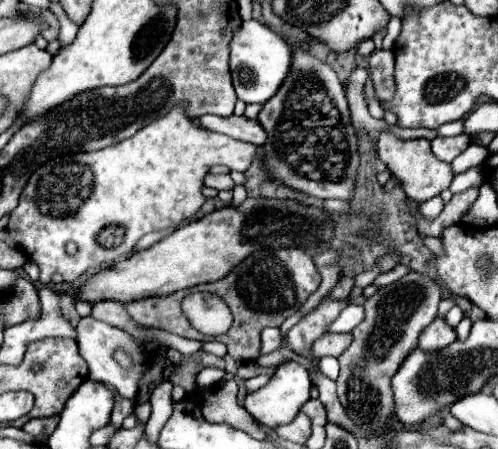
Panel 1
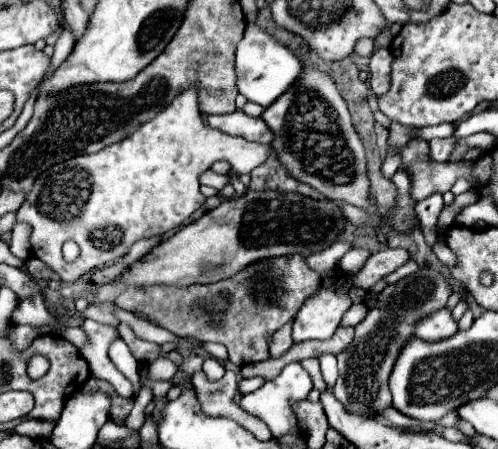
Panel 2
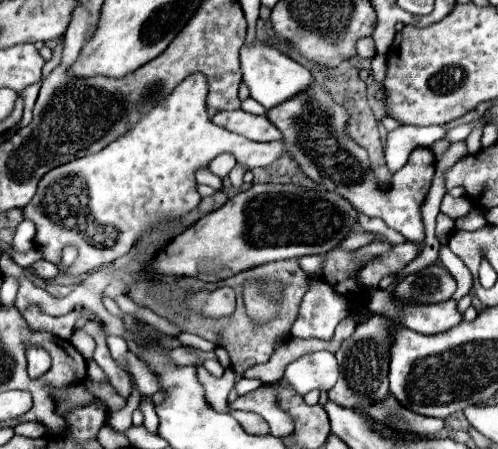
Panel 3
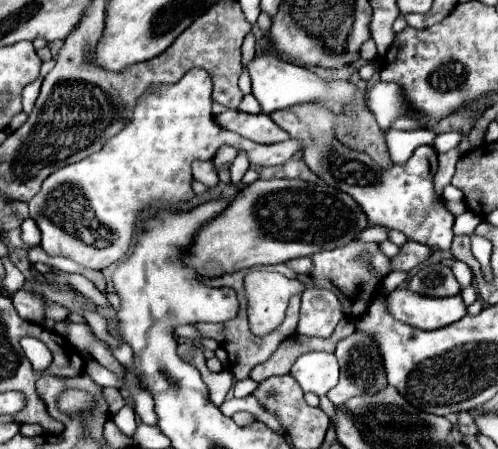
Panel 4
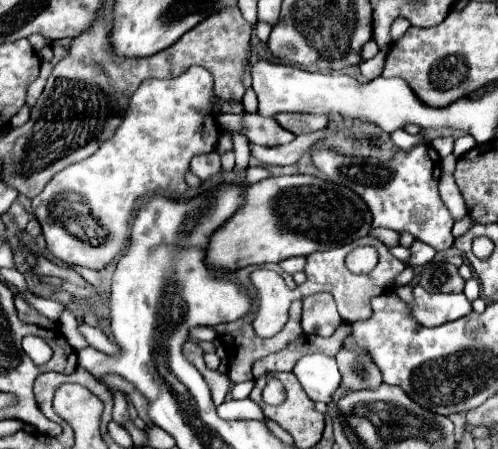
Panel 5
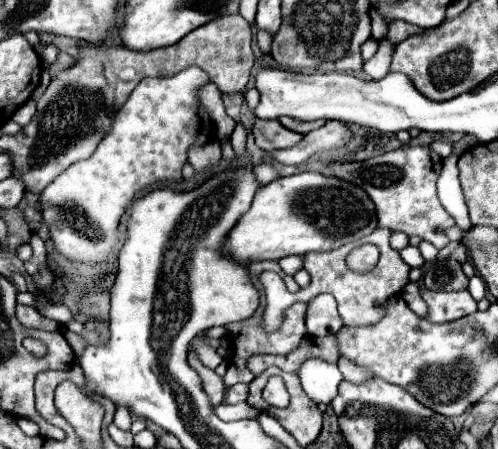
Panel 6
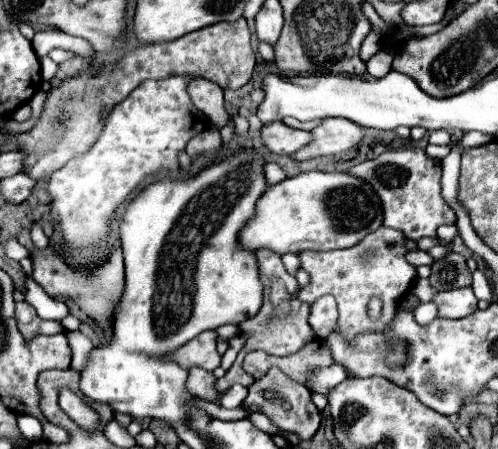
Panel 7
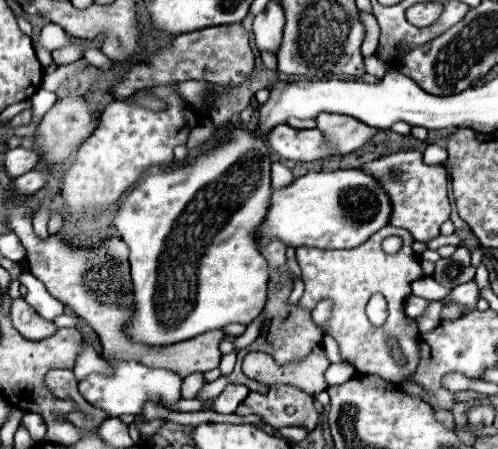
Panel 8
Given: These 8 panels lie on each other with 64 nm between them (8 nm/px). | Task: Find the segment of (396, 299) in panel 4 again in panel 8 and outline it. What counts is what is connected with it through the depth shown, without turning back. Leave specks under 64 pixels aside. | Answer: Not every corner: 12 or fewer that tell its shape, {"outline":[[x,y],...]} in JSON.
{"outline":[[474,280],[456,286],[450,302],[468,312],[476,308],[480,290]]}

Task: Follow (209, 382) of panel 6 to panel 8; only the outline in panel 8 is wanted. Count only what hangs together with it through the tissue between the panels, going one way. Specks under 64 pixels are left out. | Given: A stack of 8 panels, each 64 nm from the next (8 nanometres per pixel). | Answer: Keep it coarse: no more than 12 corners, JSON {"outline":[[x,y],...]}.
{"outline":[[200,372],[184,378],[182,398],[194,398],[204,386]]}

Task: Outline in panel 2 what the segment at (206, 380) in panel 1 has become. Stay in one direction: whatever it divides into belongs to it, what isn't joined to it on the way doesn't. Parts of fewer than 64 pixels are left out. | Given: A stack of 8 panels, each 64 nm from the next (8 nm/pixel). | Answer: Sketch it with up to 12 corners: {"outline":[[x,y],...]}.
{"outline":[[216,358],[204,362],[204,372],[210,380],[220,380],[224,368]]}

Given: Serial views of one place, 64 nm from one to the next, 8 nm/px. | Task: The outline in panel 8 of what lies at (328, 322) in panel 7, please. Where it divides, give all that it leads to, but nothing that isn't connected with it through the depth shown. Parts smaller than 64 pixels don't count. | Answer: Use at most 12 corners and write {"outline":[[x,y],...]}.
{"outline":[[330,300],[318,302],[312,318],[318,326],[324,326],[332,302]]}

